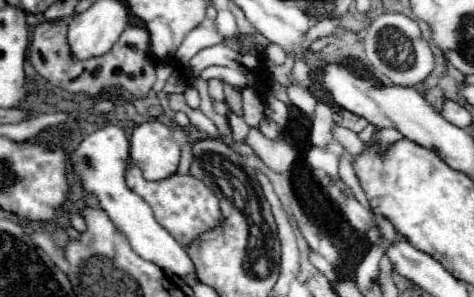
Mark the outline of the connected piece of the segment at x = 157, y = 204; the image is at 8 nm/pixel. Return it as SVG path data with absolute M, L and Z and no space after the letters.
M129 164L127 172L125 172L125 180L127 186L139 194L153 210L155 220L181 244L187 246L191 240L195 240L199 234L211 230L213 226L217 226L221 222L221 212L219 212L219 200L217 196L197 178L193 176L171 176L167 180L161 182L149 182L143 178L141 170L133 164Z

